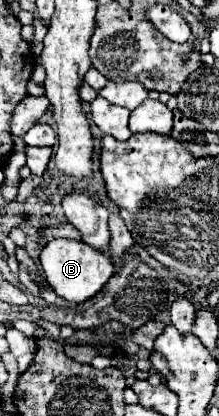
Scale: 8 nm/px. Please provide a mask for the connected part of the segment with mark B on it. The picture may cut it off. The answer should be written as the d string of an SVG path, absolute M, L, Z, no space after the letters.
M57 238L51 240L43 252L41 252L41 266L45 280L53 288L53 292L73 304L81 304L89 298L93 298L105 284L107 280L115 274L115 264L107 252L101 252L97 248L89 248L85 242L75 242L67 238Z

